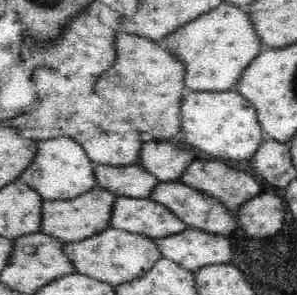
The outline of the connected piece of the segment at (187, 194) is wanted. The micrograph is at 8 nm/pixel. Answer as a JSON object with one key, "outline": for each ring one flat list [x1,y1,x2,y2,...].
{"outline":[[180,179,159,182,152,190,150,198,172,211,190,229,203,230,212,234,230,236,239,226,235,213,224,207,218,199,185,185]]}

